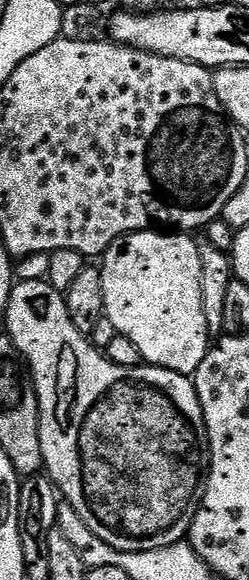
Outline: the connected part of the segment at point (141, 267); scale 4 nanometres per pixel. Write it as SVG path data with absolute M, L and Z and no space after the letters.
M156 229L126 234L105 251L99 269L103 280L104 317L111 320L114 331L131 340L148 365L192 376L207 356L211 332L207 328L207 316L203 316L199 245L189 238L192 237L185 232L158 232Z

